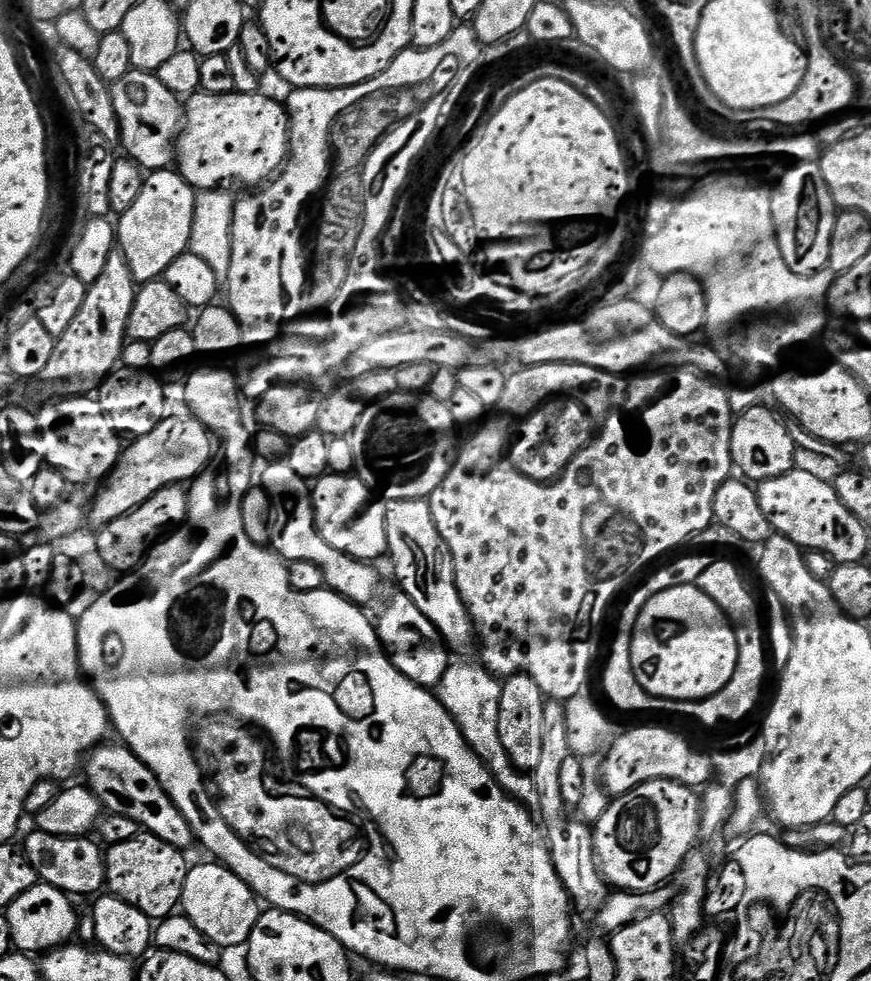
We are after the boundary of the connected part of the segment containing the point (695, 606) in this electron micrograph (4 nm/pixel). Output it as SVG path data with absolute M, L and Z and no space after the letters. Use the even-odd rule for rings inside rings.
M695 584L650 598L632 632L632 665L642 690L663 700L704 700L718 694L738 666L738 642L727 618Z

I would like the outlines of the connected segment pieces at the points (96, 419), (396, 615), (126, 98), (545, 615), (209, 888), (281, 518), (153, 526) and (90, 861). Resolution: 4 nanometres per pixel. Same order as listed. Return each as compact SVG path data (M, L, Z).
M68 396L65 400L56 400L36 412L36 421L40 427L45 465L58 469L69 485L95 485L103 481L118 462L122 440L106 418L99 399Z
M402 591L388 600L388 605L380 612L380 620L375 621L376 634L392 665L410 682L419 688L435 689L442 682L442 674L446 674L450 663L450 649L444 639L438 634L434 622L414 606L414 602Z
M132 69L111 86L111 102L119 122L119 145L145 171L163 171L174 160L175 140L183 125L181 99L167 90L155 73Z
M550 362L549 364L525 364L508 372L506 390L502 393L499 406L501 413L508 416L525 418L533 411L561 394L576 394L579 388L584 388L582 405L592 420L598 425L598 431L591 438L583 450L569 463L559 479L551 483L540 483L531 480L512 467L509 463L510 434L508 424L504 420L492 420L480 425L471 433L468 441L463 441L457 451L452 468L442 478L442 486L434 490L428 500L430 510L434 514L434 526L438 526L438 534L442 534L442 542L450 550L450 558L454 562L454 574L458 594L462 594L462 602L472 619L472 627L481 644L479 659L483 667L487 668L497 678L525 675L534 678L548 700L566 702L574 698L574 694L585 691L588 684L588 671L592 668L592 659L596 656L596 631L604 620L604 611L608 603L620 592L620 587L631 578L635 572L640 572L651 560L667 554L671 548L691 541L699 532L711 528L716 515L714 502L718 490L730 479L734 472L732 463L732 425L734 415L730 408L729 389L723 388L723 383L704 376L701 372L691 368L677 368L675 370L656 370L651 374L624 375L614 372L603 372L594 366L582 366L570 362Z
M219 862L212 864L193 863L186 874L186 886L182 890L180 908L210 942L222 950L247 945L250 934L262 911L261 901L252 887L238 878L229 868Z
M268 462L263 467L264 473L258 476L258 480L264 483L273 504L272 551L285 562L314 562L314 566L322 570L322 578L331 591L345 596L354 604L368 606L380 588L380 576L372 569L375 567L367 560L355 560L350 554L342 554L342 550L334 550L334 546L322 538L316 529L316 516L312 513L312 488L298 478L297 472L290 470L288 463Z
M175 484L166 486L154 494L154 498L146 498L130 514L122 514L122 518L114 518L110 526L99 529L96 535L96 552L100 560L115 574L135 572L143 565L145 556L152 551L154 545L165 535L166 530L180 526L188 518L188 488Z
M32 830L32 833L22 841L22 847L30 866L34 866L36 879L39 883L54 886L58 890L67 892L73 898L79 898L79 896L92 898L103 893L106 888L104 882L106 878L106 866L104 865L106 852L95 839L93 840L88 836L62 838L54 834Z

